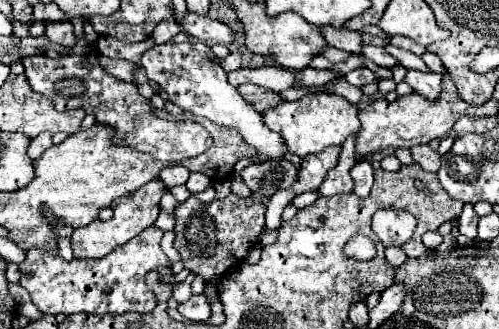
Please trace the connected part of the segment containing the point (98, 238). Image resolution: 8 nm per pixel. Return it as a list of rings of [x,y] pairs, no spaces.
[[[158,178],[148,182],[146,186],[142,186],[142,190],[136,190],[132,196],[128,198],[120,198],[114,202],[114,216],[110,220],[94,220],[88,226],[76,228],[72,234],[72,250],[76,258],[104,258],[106,254],[110,254],[114,248],[130,242],[132,238],[136,238],[144,228],[152,226],[154,220],[158,218],[160,212],[160,198],[168,192],[166,184]]]

